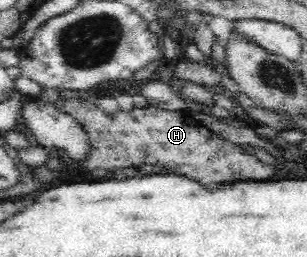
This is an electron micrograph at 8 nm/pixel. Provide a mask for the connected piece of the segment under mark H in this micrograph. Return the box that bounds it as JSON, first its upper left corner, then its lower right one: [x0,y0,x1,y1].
[55,98,275,186]

